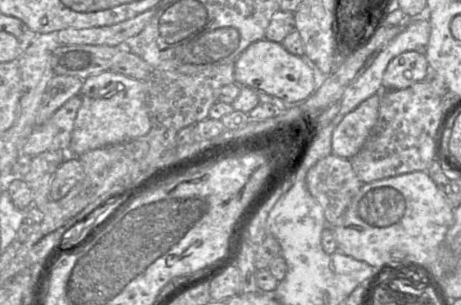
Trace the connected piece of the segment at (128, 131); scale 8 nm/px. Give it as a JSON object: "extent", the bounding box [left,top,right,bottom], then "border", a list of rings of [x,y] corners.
{"extent":[68,71,151,156],"border":[[[105,71],[84,79],[80,91],[82,104],[78,110],[69,145],[68,155],[80,156],[97,148],[129,142],[143,137],[151,130],[151,121],[147,107],[146,83],[121,73]]]}

